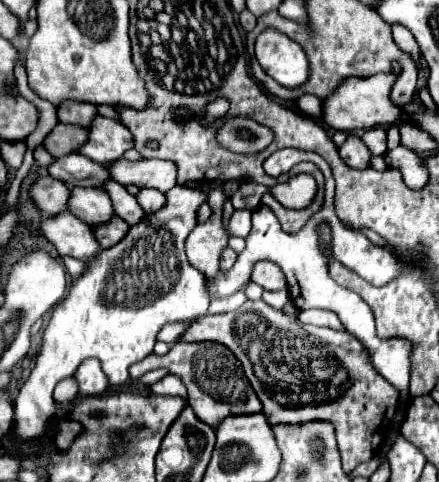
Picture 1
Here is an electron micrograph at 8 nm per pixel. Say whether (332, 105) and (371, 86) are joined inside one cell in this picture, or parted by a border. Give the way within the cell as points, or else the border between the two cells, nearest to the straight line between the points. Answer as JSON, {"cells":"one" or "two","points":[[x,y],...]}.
{"cells":"one","points":[[351,94]]}

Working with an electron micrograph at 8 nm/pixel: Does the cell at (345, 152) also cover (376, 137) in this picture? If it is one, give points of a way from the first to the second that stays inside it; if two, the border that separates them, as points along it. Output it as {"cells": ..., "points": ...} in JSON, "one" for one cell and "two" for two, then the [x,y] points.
{"cells":"two","points":[[358,132],[360,139],[362,139],[362,141],[369,147],[369,150],[371,151],[371,154],[373,156]]}

